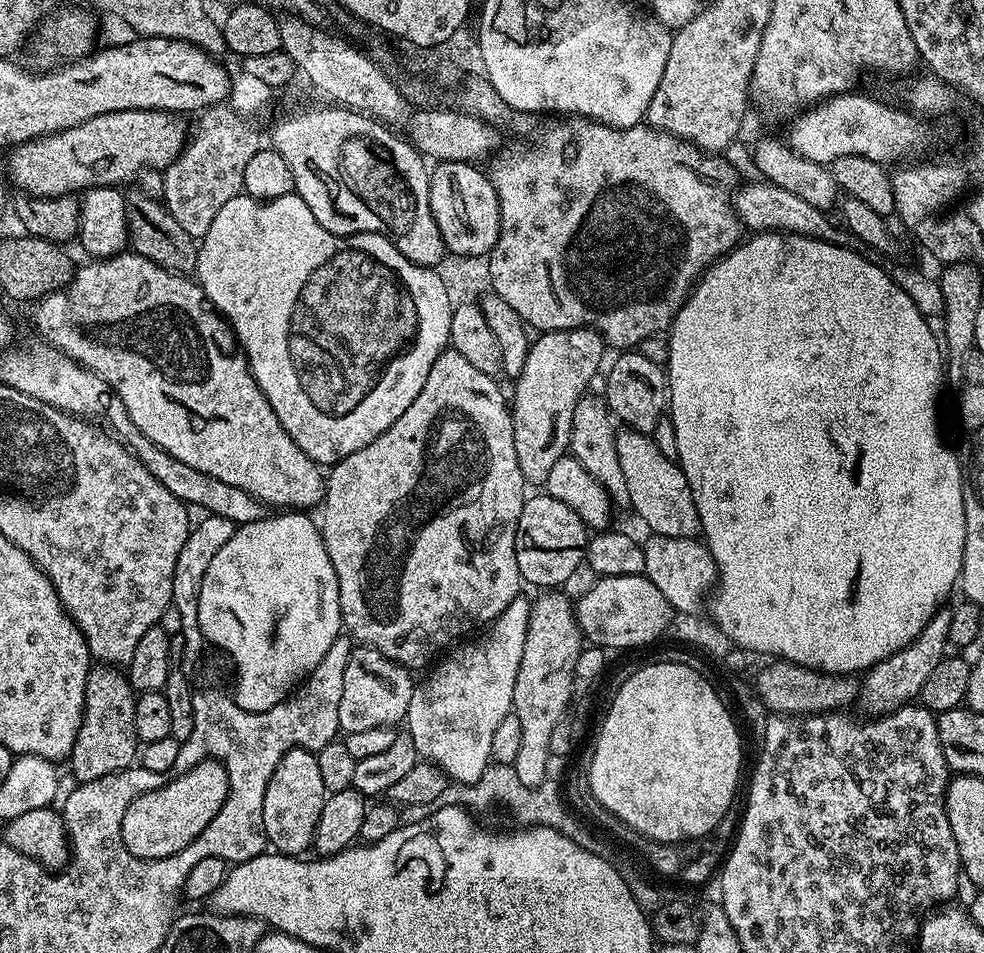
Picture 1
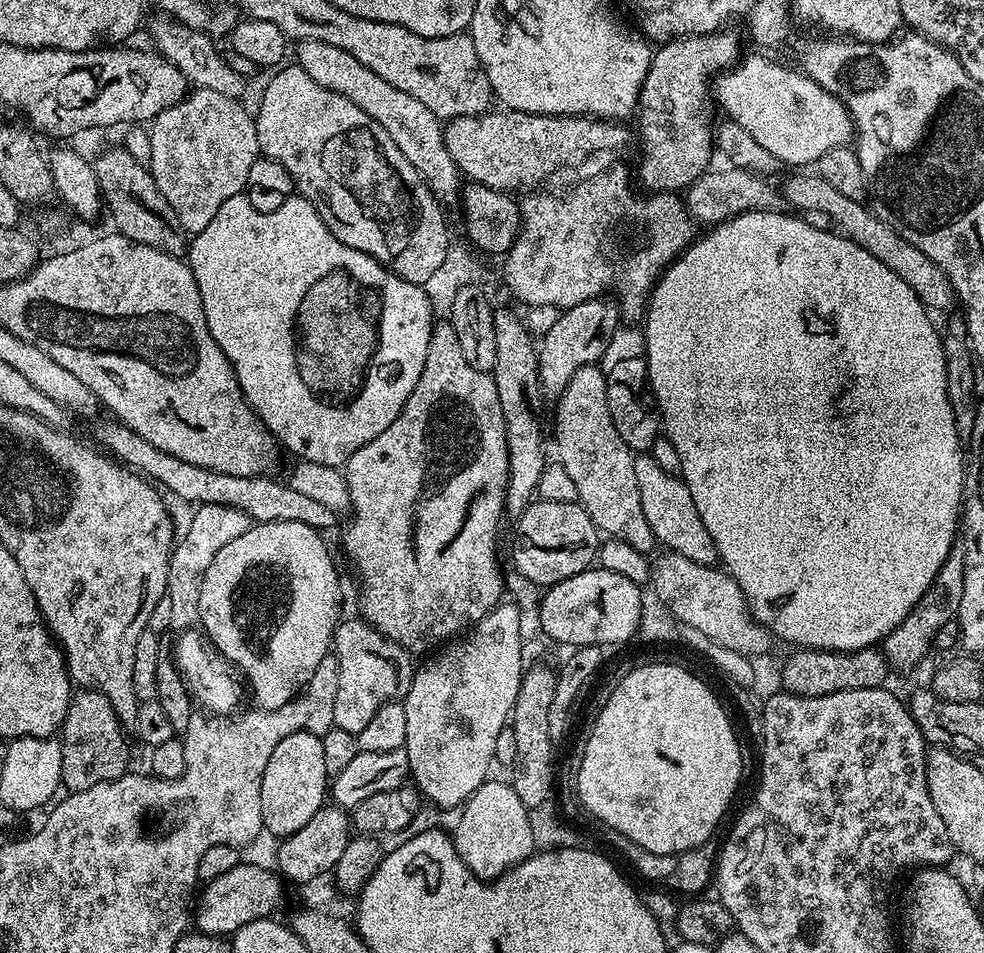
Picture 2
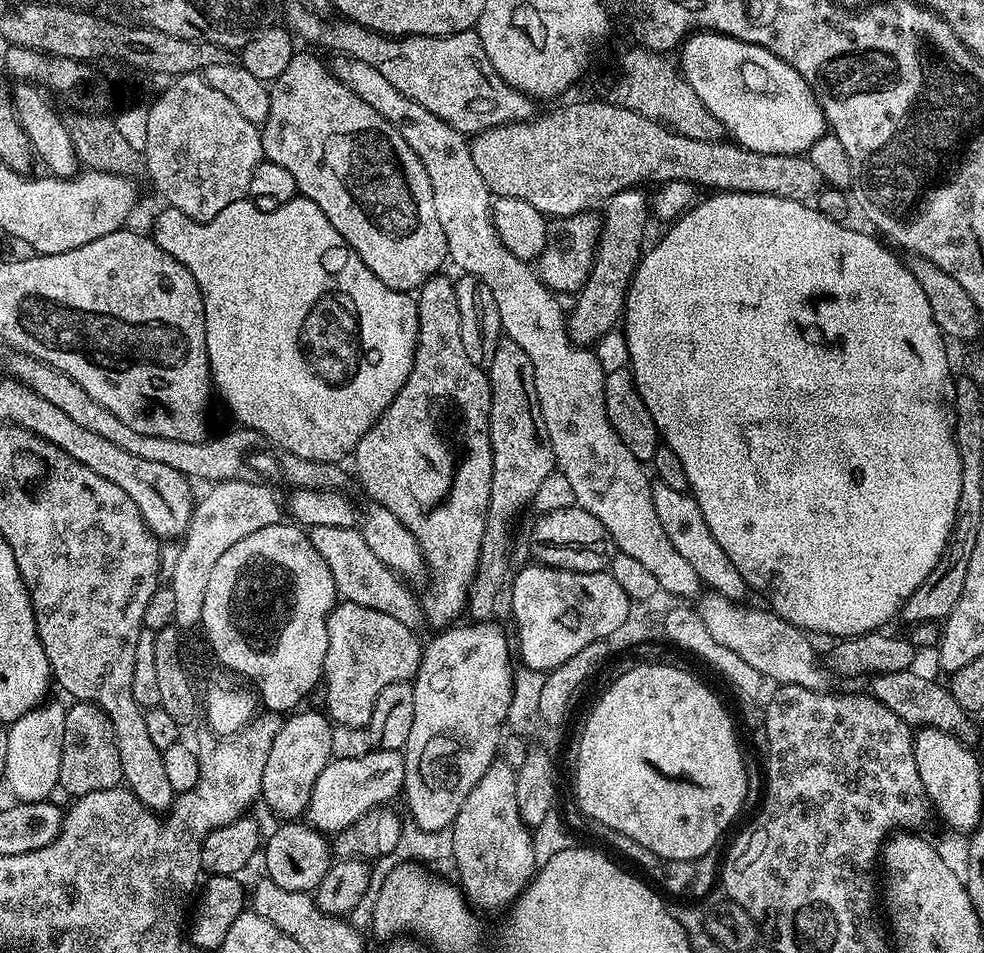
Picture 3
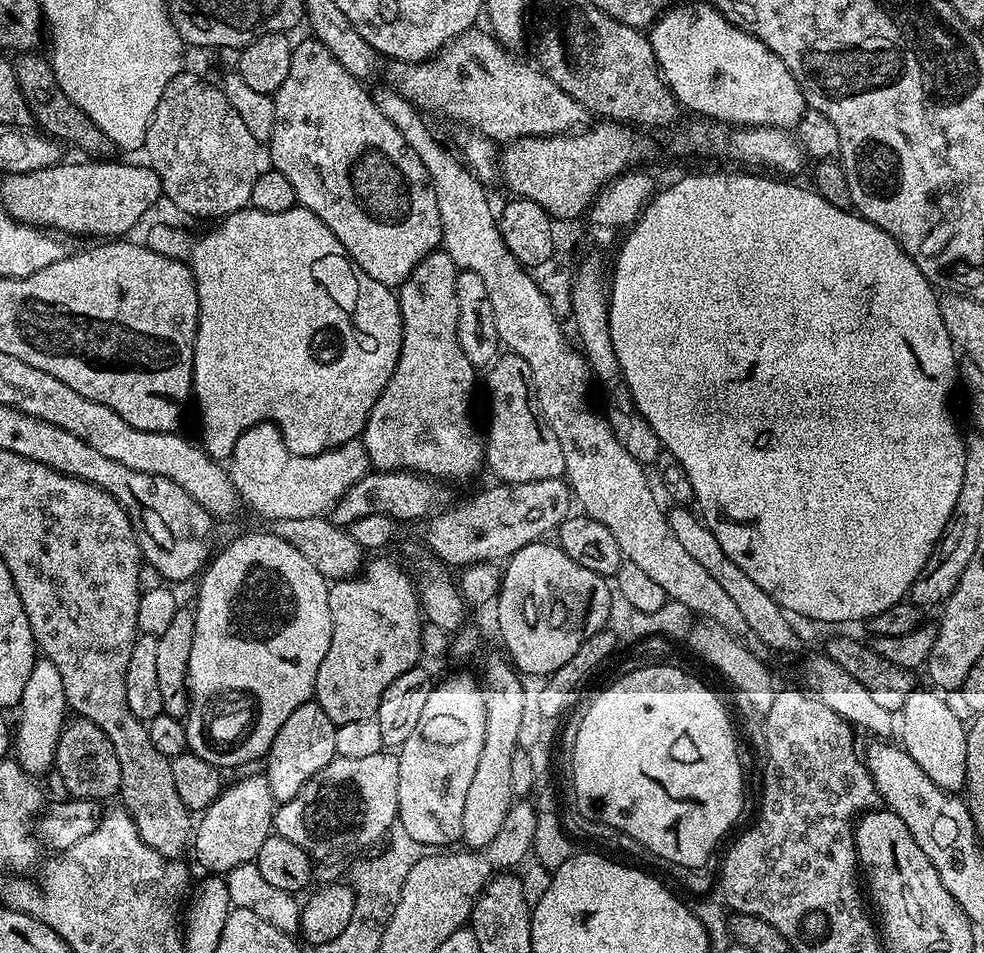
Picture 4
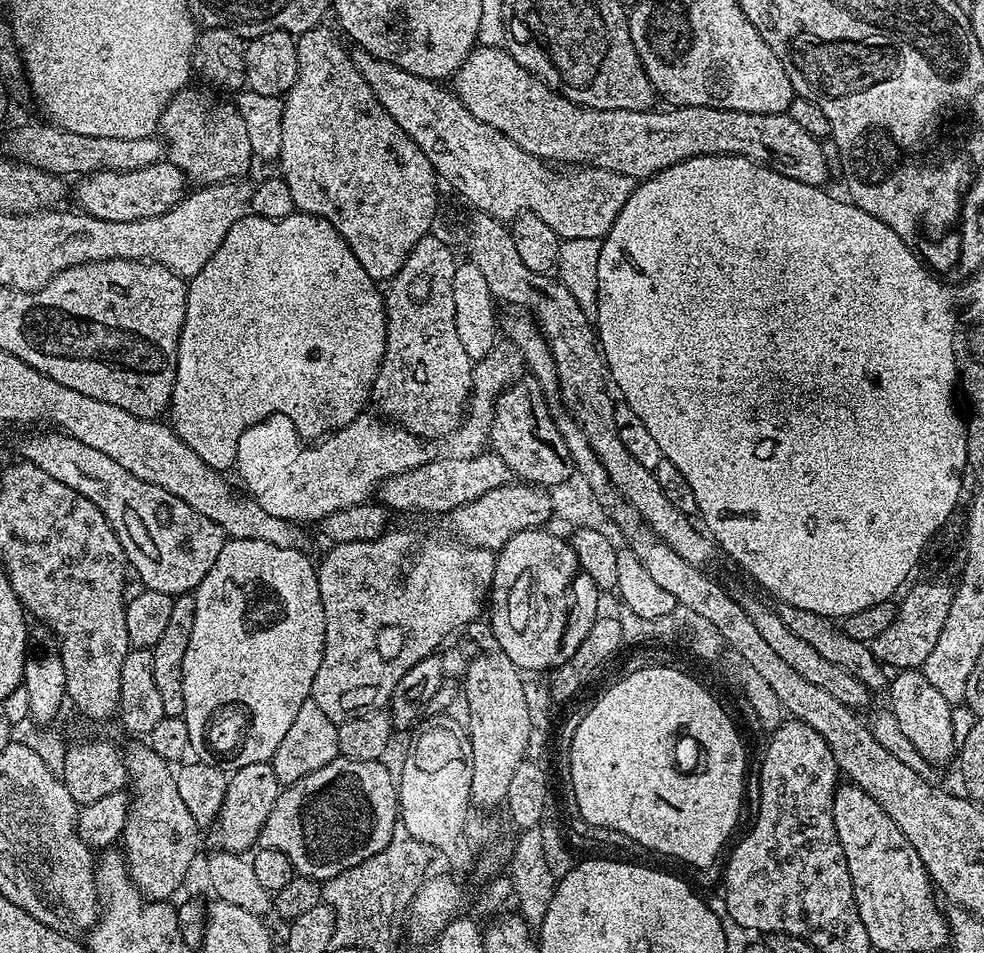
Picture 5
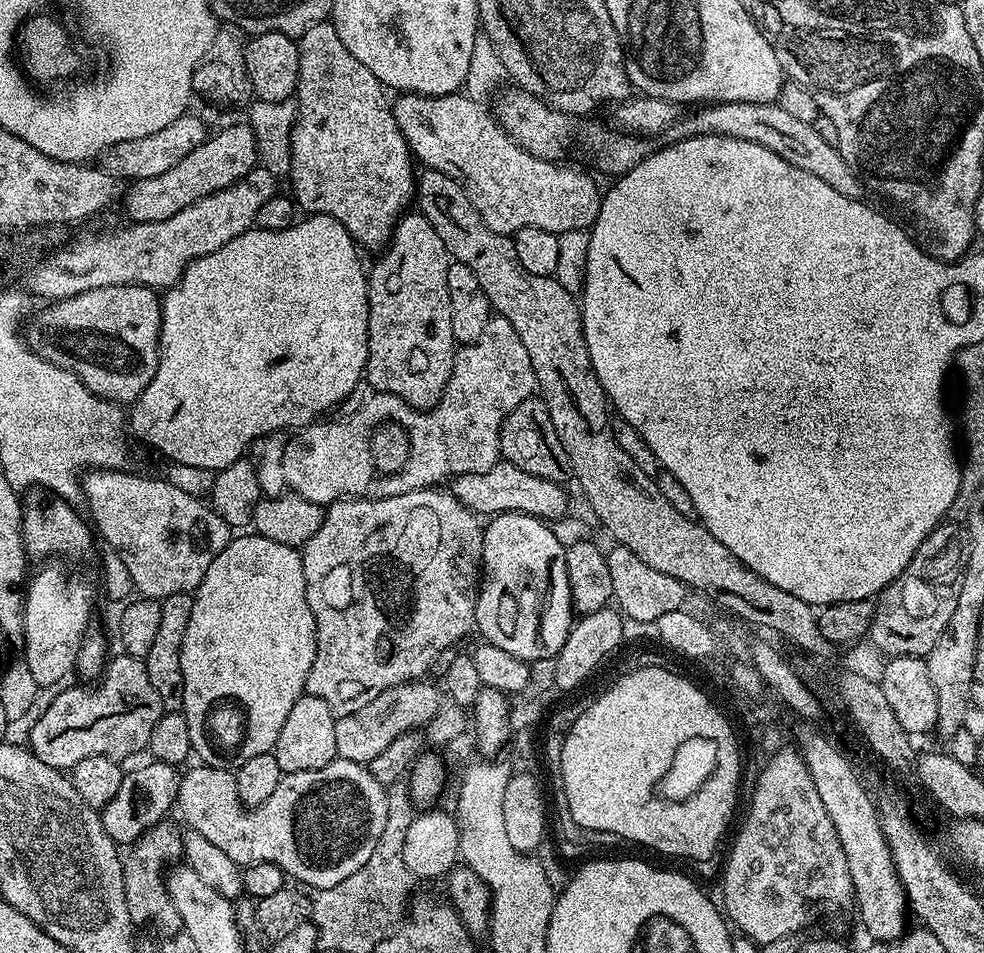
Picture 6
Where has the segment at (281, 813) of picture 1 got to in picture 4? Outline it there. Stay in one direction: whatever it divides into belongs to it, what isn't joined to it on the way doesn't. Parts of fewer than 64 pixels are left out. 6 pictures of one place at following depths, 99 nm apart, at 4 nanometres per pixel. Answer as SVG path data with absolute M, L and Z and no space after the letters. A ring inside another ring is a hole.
M309 702L298 706L286 722L282 722L282 730L273 738L272 745L263 765L262 774L270 782L270 794L277 802L283 802L294 798L318 770L322 770L331 760L336 759L334 750L334 734L336 723L322 710L322 706L315 702Z

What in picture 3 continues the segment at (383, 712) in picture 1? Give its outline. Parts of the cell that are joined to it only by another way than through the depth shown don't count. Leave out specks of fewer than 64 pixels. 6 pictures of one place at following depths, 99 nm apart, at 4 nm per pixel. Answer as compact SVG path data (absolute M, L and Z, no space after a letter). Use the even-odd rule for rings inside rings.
M337 603L328 616L328 645L322 677L325 704L323 707L332 724L367 728L378 694L390 683L411 681L420 669L422 644L421 641L416 641L416 636L417 633L413 629L402 626L402 622L398 622L398 618L390 618L390 614L382 614L378 610L370 610L357 604Z

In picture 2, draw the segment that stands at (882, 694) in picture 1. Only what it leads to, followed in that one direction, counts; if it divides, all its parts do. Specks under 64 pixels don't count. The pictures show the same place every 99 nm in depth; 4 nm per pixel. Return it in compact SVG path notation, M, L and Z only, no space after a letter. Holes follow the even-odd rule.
M956 542L952 545L948 561L938 570L938 574L934 578L934 582L930 582L926 594L922 594L922 598L916 603L914 610L910 610L910 614L906 614L906 618L902 618L900 625L882 642L884 657L888 659L888 663L893 669L908 668L911 664L918 663L927 654L928 648L933 647L936 632L942 630L942 626L946 626L946 622L956 620L956 611L962 602L963 581L964 546L963 543Z

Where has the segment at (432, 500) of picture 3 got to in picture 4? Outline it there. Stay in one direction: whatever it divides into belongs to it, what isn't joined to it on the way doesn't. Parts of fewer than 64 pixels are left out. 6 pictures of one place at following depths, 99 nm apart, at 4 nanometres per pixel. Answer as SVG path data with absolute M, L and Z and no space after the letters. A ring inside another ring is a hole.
M443 250L431 252L407 276L398 288L400 313L404 323L400 357L390 382L382 390L374 410L370 410L362 433L368 463L382 472L418 472L421 476L440 480L464 480L475 474L486 460L486 444L472 417L472 395L476 392L477 365L466 358L458 338L458 294L456 263Z

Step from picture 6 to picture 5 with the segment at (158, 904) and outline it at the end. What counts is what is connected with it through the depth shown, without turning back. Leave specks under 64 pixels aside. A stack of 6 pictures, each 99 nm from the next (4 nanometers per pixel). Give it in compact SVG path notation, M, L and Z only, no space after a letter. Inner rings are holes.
M147 743L133 744L136 745L126 752L130 803L122 851L124 859L128 861L130 878L142 895L147 900L171 901L172 895L183 886L196 860L196 847L200 844L202 828L196 823L194 814L186 810L186 802L182 802L178 794L173 765L158 758L158 754L154 754Z

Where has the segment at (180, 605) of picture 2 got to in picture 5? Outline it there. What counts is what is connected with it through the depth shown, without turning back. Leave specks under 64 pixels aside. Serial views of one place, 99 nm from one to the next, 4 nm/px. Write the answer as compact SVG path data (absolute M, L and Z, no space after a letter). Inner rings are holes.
M368 415L356 416L354 422L342 426L319 442L309 444L297 437L290 418L285 416L267 416L262 422L250 426L244 431L242 438L238 438L238 469L240 468L240 476L248 487L245 488L247 495L263 504L266 514L274 514L274 518L293 522L319 522L338 510L365 503L371 497L368 495L371 492L373 495L384 480L406 470L414 470L430 458L429 441L425 437L416 436L379 415Z

